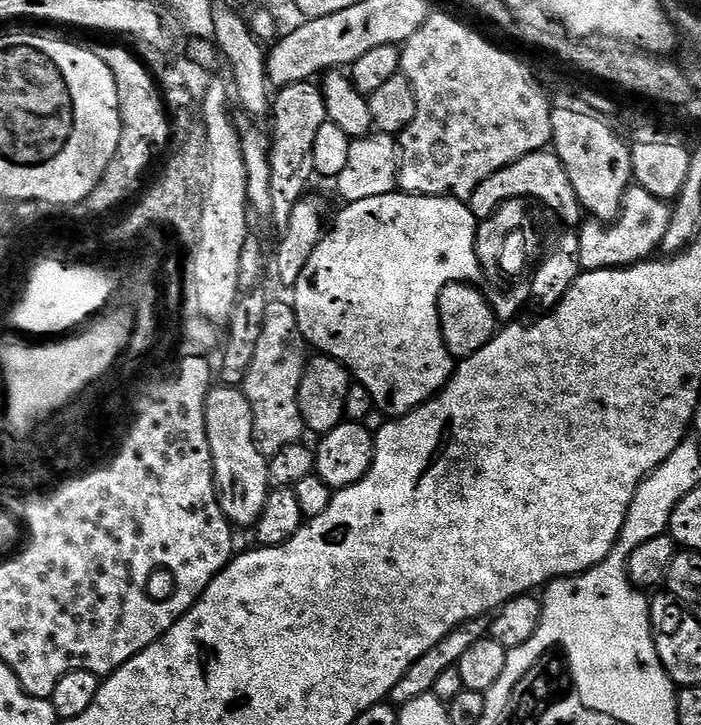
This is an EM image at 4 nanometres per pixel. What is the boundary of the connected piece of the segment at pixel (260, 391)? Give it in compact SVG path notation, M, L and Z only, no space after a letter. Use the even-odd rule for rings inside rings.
M273 299L266 306L261 338L242 385L254 414L254 442L263 456L278 454L282 446L295 444L303 437L300 435L305 435L304 419L298 406L298 386L309 359L310 352L300 332L295 307L289 301L287 304L284 300Z

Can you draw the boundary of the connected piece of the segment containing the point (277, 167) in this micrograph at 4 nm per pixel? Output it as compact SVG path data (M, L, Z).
M303 80L279 89L270 104L270 162L271 210L270 223L276 231L283 232L290 213L297 202L302 200L316 176L314 166L314 141L319 127L328 120L324 94L319 83Z

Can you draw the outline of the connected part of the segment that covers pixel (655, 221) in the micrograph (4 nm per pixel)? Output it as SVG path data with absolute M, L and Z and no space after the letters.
M639 186L629 187L615 220L607 224L588 218L580 224L578 235L583 271L628 268L631 264L643 264L645 260L655 257L660 252L662 238L666 238L671 213L671 207L654 194L650 194L650 190Z

